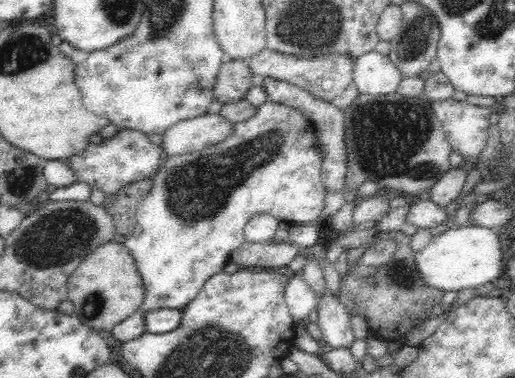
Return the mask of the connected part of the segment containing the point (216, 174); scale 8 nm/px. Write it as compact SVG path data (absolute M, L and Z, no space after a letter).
M268 99L263 105L259 105L256 108L253 117L249 117L247 121L234 123L233 127L231 127L229 137L225 137L223 141L193 153L163 157L157 173L151 177L152 186L149 189L149 193L146 193L145 199L142 199L138 203L135 211L135 227L125 237L125 241L123 242L135 258L137 269L141 274L141 278L143 278L143 284L145 284L145 302L143 302L143 307L137 313L127 320L121 321L113 329L110 329L110 332L115 335L115 339L117 341L131 341L131 339L136 339L143 335L143 333L146 333L146 329L144 328L144 314L146 312L164 308L185 308L200 293L201 287L205 284L205 281L209 280L210 276L223 272L223 267L228 264L231 252L241 247L241 244L246 240L244 238L244 227L253 216L257 214L269 214L279 221L288 223L309 223L309 221L316 221L323 209L323 201L326 193L326 187L321 179L322 161L317 156L317 151L315 150L318 144L316 134L312 132L312 123L309 118L305 117L298 109L289 107L283 103L275 103Z

